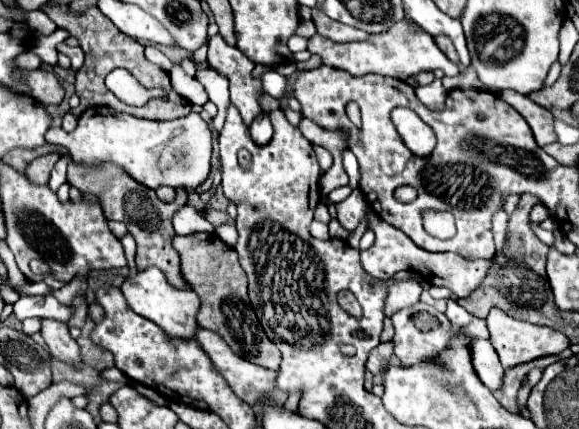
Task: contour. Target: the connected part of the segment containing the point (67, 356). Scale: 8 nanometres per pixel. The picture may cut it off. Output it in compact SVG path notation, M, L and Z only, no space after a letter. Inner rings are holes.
M42 319L42 337L50 347L50 353L62 361L80 367L78 343L70 337L68 325L56 319Z

